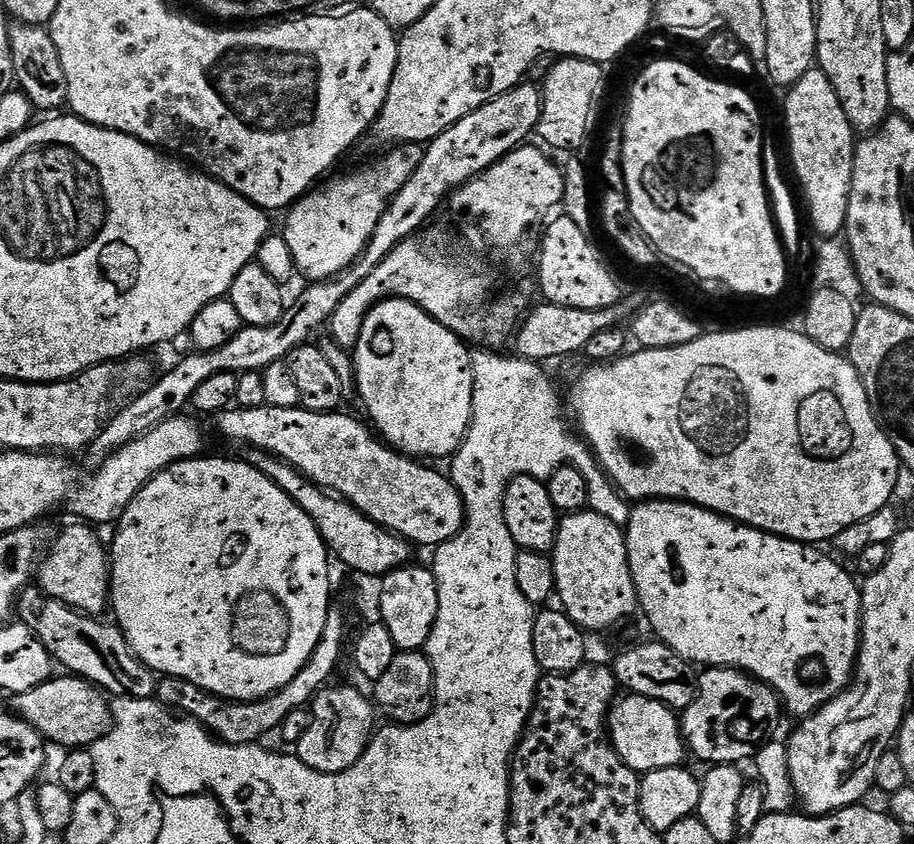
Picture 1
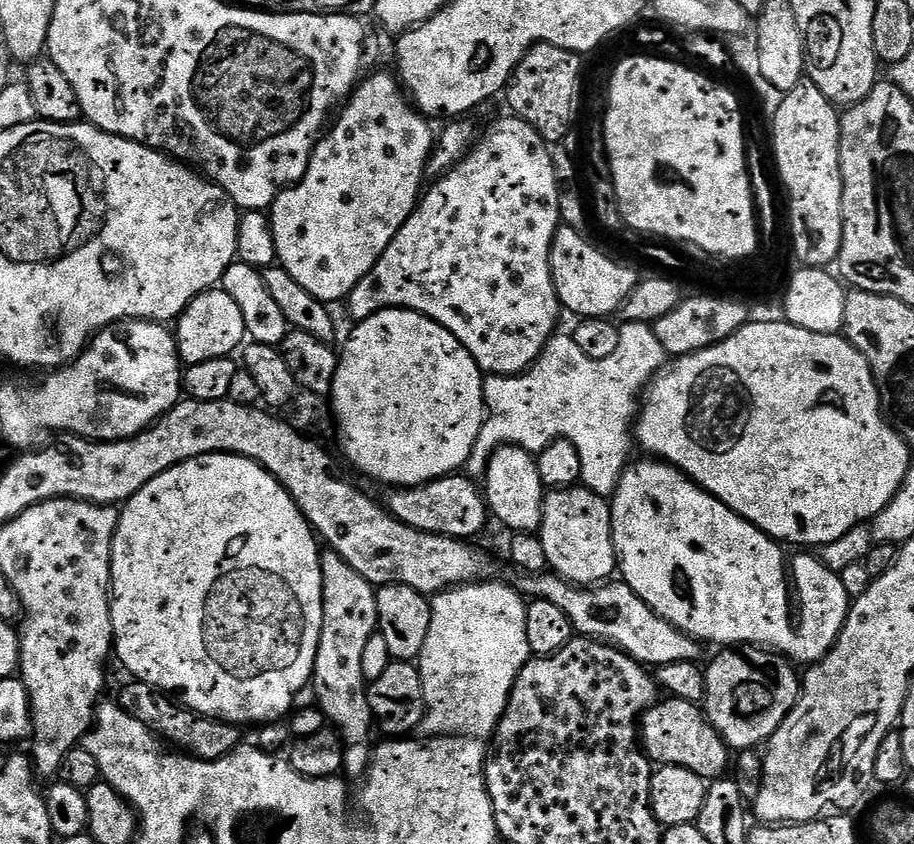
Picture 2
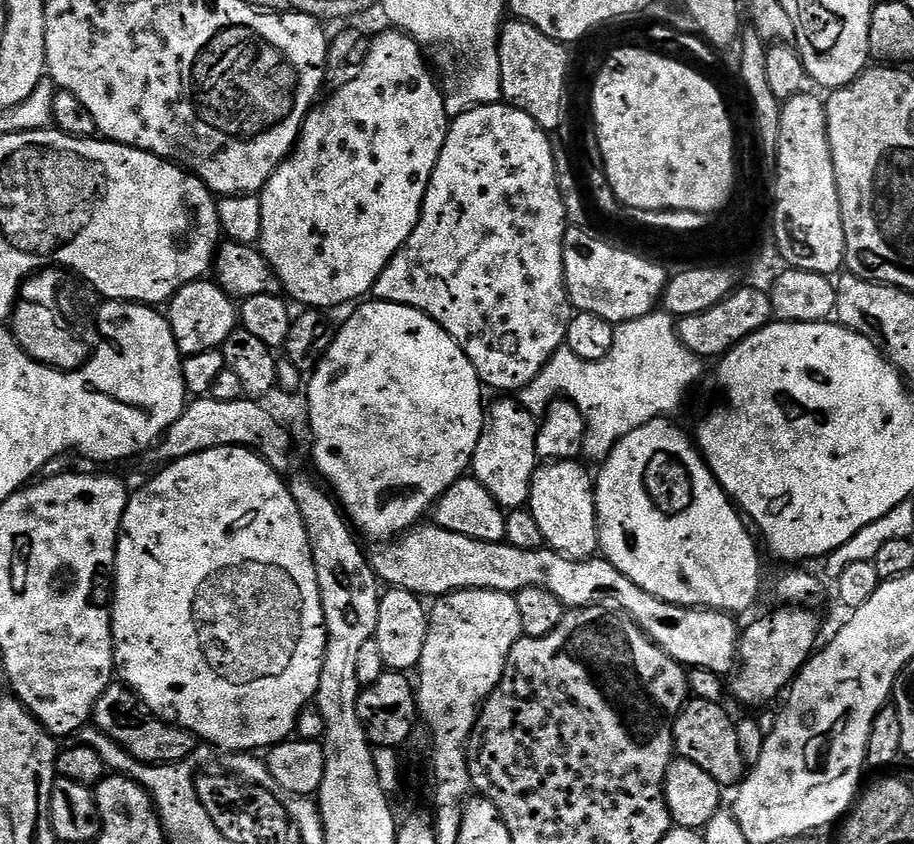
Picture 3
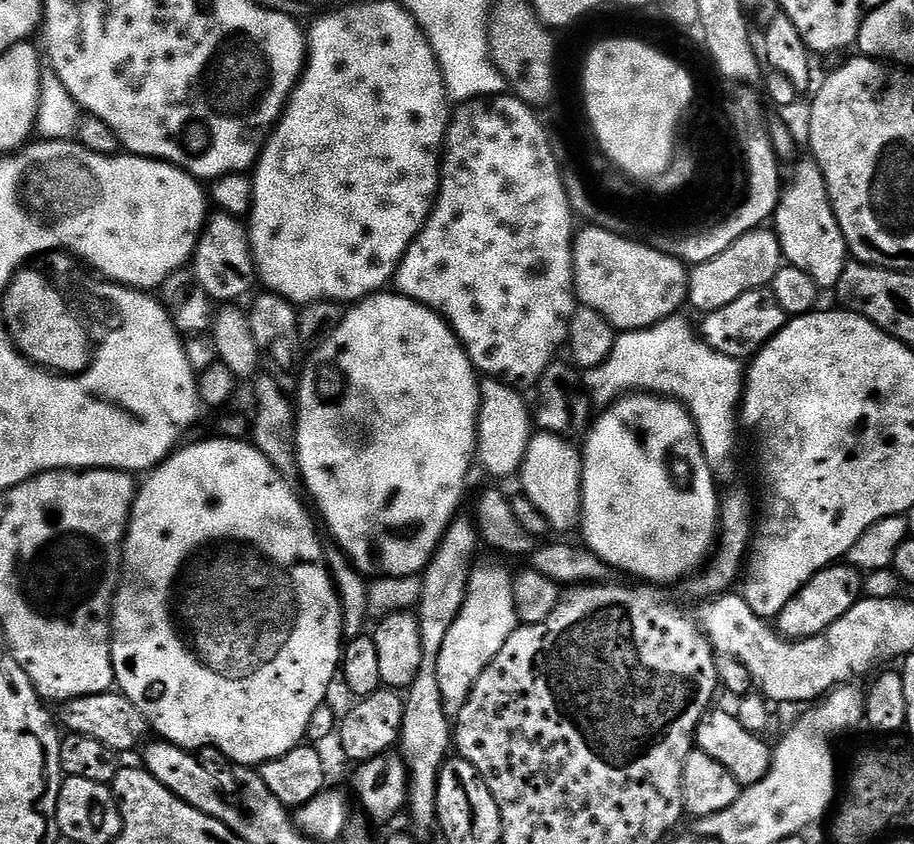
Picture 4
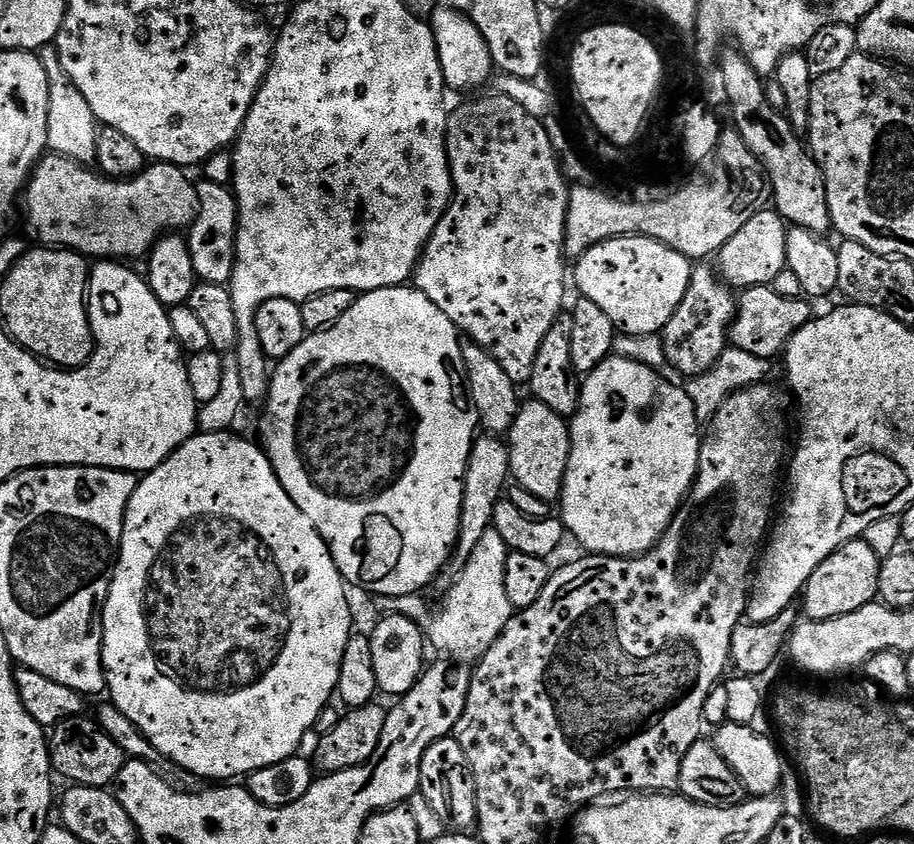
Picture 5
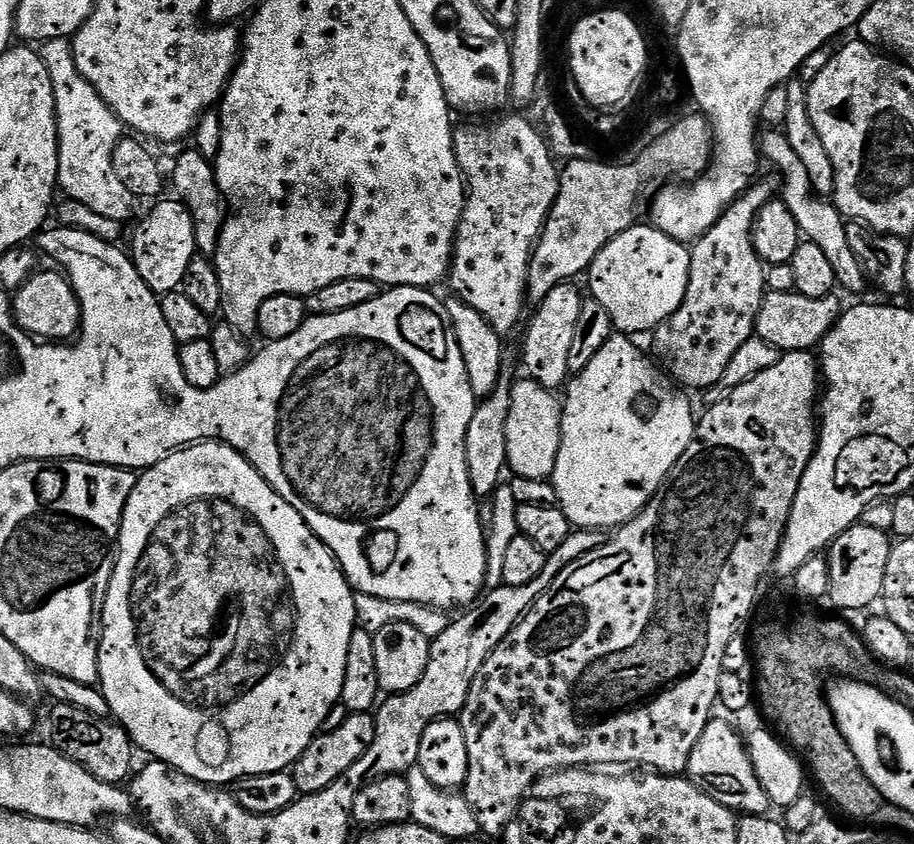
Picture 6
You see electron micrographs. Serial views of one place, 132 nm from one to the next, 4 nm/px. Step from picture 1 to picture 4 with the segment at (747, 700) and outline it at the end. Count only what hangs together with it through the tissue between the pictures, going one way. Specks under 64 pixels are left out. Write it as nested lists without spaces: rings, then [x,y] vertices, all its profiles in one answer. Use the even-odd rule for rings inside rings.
[[[847,562],[830,564],[816,573],[810,582],[806,582],[804,589],[794,598],[790,598],[790,602],[786,602],[786,606],[774,621],[775,627],[781,636],[789,640],[798,641],[817,636],[822,634],[822,630],[838,622],[838,618],[842,618],[846,610],[855,606],[861,596],[861,573]]]

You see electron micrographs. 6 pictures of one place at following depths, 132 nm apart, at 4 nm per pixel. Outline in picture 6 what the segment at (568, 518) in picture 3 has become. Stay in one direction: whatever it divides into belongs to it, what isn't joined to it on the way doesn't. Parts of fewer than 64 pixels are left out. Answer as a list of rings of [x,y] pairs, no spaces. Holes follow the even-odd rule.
[[[527,378],[520,379],[512,385],[510,418],[506,418],[508,468],[512,476],[547,480],[554,474],[554,466],[558,462],[562,404],[553,389],[543,388]]]

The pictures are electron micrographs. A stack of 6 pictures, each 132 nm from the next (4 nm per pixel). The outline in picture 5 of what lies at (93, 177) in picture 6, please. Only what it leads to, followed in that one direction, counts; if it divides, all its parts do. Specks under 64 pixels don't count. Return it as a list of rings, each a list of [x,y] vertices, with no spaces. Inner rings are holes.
[[[55,46],[40,49],[38,55],[48,79],[48,113],[46,114],[48,152],[85,166],[95,165],[96,139],[101,125],[96,119],[94,110],[90,110],[90,102],[82,98],[82,90],[78,90],[78,86],[70,82],[66,70],[62,70],[62,62],[58,58],[58,50]]]

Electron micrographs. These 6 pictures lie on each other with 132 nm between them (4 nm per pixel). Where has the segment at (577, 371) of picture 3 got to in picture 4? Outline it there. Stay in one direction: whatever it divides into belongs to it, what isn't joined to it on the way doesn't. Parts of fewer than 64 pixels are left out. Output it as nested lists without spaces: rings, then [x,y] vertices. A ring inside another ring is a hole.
[[[683,315],[668,316],[649,328],[639,328],[633,332],[621,331],[614,342],[614,350],[610,350],[610,358],[597,368],[589,368],[583,373],[582,383],[591,399],[597,405],[607,406],[619,400],[629,390],[633,393],[647,392],[659,394],[680,401],[692,415],[696,423],[696,433],[704,448],[706,466],[710,466],[712,477],[717,485],[728,486],[736,474],[736,464],[732,461],[732,447],[735,446],[736,428],[738,429],[738,409],[744,399],[744,378],[746,368],[743,363],[705,344],[695,331],[688,329]]]

